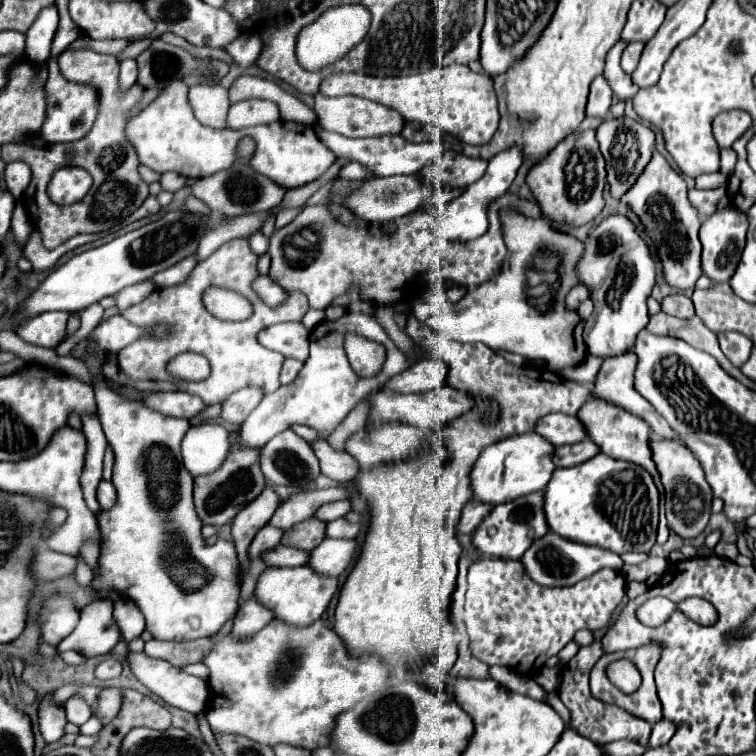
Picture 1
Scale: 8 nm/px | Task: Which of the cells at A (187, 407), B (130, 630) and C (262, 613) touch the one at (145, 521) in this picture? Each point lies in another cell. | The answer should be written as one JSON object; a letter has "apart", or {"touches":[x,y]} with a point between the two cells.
{"A":{"touches":[161,411]},"B":{"touches":[138,609]},"C":{"touches":[236,612]}}

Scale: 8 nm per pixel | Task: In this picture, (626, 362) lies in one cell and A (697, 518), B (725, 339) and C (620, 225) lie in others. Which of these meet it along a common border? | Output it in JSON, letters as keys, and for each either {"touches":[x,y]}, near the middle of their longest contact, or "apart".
{"A":{"touches":[669,439]},"B":"apart","C":{"touches":[619,352]}}

